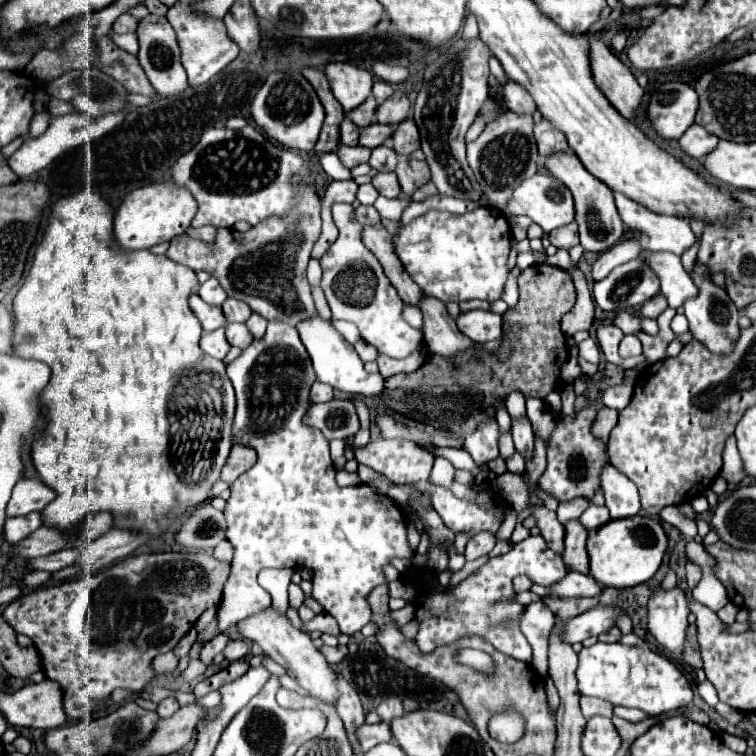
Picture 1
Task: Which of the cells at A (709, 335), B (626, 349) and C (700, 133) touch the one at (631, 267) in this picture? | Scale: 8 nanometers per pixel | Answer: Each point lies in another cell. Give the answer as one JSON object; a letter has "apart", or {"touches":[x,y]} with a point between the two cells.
{"A":"apart","B":"apart","C":"apart"}

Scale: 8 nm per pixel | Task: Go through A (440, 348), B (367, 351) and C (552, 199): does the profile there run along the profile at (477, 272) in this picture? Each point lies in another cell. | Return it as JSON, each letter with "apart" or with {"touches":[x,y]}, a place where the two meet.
{"A":{"touches":[436,298]},"B":"apart","C":{"touches":[505,216]}}

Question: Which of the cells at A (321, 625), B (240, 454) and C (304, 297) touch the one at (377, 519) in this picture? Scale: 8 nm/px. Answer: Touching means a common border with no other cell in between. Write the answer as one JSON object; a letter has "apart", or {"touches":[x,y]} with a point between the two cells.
{"A":{"touches":[334,619]},"B":{"touches":[253,463]},"C":{"touches":[282,323]}}

